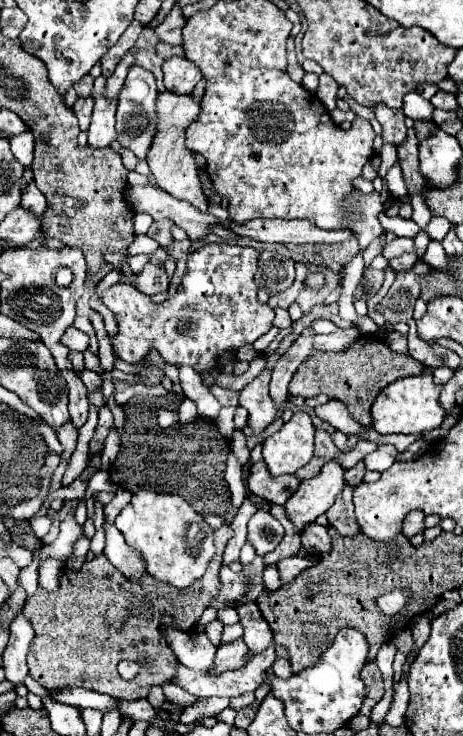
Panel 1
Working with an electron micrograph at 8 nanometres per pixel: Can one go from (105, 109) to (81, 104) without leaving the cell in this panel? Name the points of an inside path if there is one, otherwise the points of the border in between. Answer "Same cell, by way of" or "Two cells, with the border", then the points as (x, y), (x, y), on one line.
Two cells, with the border (88, 131), (95, 104), (95, 99), (93, 99), (93, 96), (91, 95)

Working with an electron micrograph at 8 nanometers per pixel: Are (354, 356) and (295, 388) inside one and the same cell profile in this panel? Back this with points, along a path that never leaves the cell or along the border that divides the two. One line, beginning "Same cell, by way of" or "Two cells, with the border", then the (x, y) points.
Same cell, by way of (324, 369)

